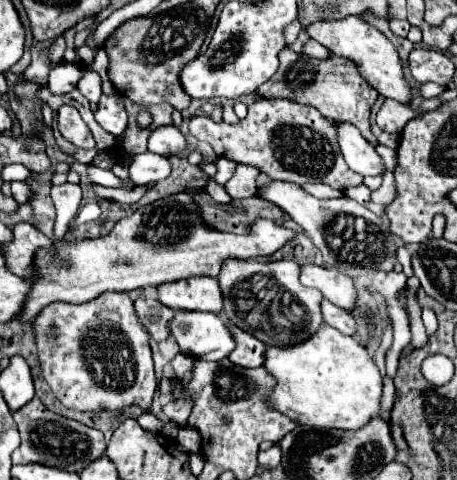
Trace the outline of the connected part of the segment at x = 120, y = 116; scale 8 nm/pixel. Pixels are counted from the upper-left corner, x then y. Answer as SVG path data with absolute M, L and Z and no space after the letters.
M119 94L103 95L97 103L95 121L111 135L121 137L127 127L127 112L123 97Z

